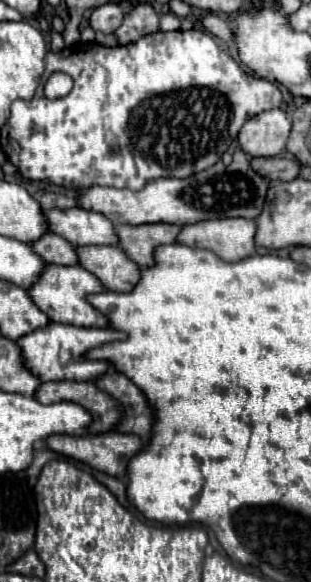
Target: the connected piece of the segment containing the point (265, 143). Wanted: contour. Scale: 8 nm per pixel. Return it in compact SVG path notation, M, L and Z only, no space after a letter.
M271 109L249 119L239 131L239 147L251 157L275 157L285 149L291 121L285 111Z

